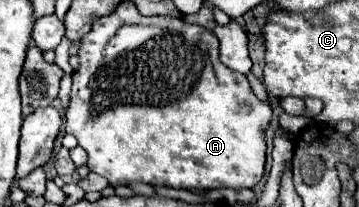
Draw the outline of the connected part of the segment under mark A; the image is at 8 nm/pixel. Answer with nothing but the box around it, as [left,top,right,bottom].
[64,16,272,190]

